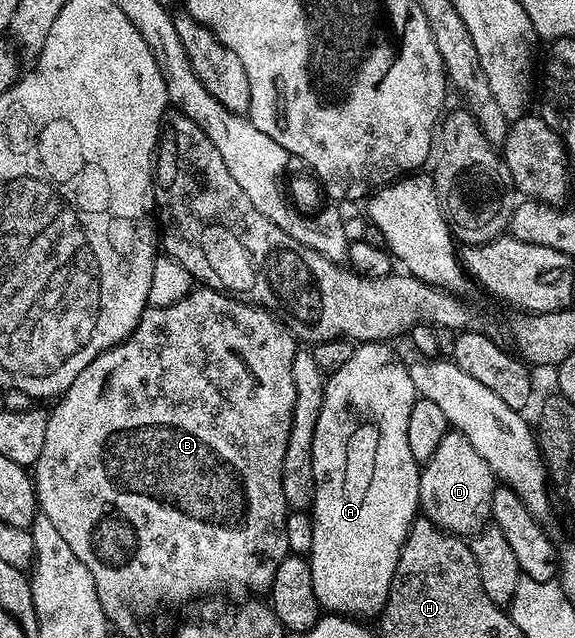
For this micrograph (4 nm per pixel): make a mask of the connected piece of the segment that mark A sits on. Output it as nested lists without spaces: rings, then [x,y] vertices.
[[[377,341],[375,343],[362,343],[359,344],[353,353],[352,359],[348,359],[339,364],[335,373],[327,376],[326,390],[324,392],[324,400],[322,401],[322,413],[318,413],[318,425],[314,429],[314,443],[312,445],[312,476],[314,477],[314,485],[316,488],[312,490],[312,506],[310,508],[310,514],[312,516],[312,524],[314,525],[314,541],[312,542],[312,550],[310,552],[310,562],[312,565],[312,585],[314,587],[314,597],[320,602],[321,608],[325,612],[335,613],[343,615],[345,617],[359,617],[361,620],[368,621],[368,618],[379,616],[380,612],[384,610],[386,605],[386,597],[388,596],[388,590],[392,584],[392,578],[394,577],[394,569],[398,565],[398,557],[400,556],[400,550],[402,545],[406,541],[408,536],[408,530],[411,529],[412,523],[418,518],[418,508],[420,506],[420,472],[422,470],[421,464],[417,463],[414,453],[410,453],[410,441],[406,438],[406,428],[410,425],[410,409],[414,409],[418,394],[414,387],[413,381],[411,381],[410,373],[408,372],[405,360],[400,360],[394,352],[391,351],[391,346],[385,345],[383,342]]]

